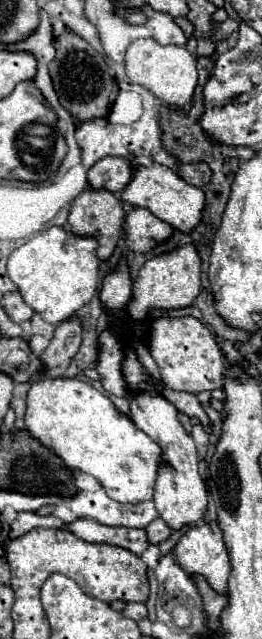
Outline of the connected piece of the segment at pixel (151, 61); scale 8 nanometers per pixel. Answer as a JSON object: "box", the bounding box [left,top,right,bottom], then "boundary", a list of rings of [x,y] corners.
{"box":[125,38,197,110],"boundary":[[[153,38],[135,40],[133,44],[129,44],[125,54],[125,70],[133,82],[149,88],[163,104],[181,106],[185,110],[189,108],[193,88],[197,84],[197,70],[195,56],[191,56],[185,46],[161,46]]]}

